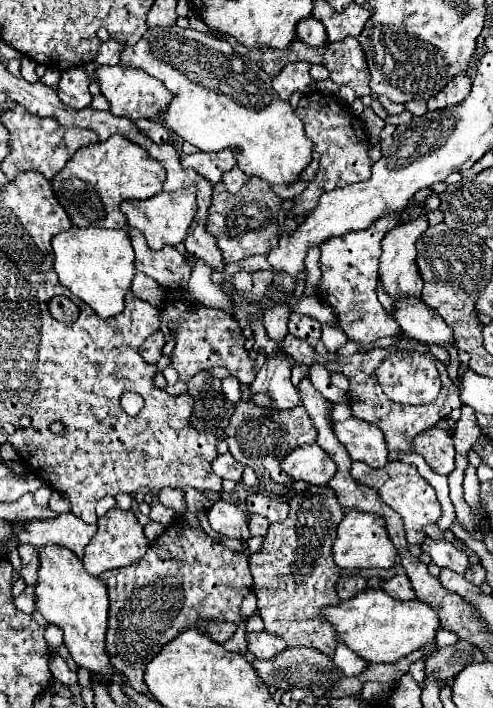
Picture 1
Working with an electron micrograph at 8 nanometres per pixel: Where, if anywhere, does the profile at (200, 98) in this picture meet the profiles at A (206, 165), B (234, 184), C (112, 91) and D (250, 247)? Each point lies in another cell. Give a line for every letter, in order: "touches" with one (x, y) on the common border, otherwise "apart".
A: touches (220, 150)
B: touches (243, 171)
C: touches (154, 77)
D: touches (262, 179)

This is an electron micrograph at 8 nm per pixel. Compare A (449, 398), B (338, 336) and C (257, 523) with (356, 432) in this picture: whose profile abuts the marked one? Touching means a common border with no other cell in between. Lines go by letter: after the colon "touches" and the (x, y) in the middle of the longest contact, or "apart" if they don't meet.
A: touches (379, 428)
B: apart
C: apart

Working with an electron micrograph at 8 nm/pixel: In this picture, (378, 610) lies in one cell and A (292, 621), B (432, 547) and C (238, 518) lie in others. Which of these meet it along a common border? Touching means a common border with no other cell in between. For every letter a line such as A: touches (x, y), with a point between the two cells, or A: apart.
A: touches (329, 621)
B: apart
C: apart

